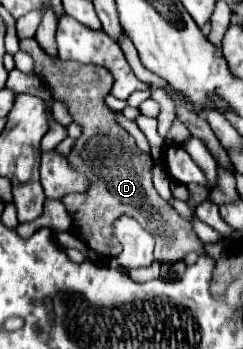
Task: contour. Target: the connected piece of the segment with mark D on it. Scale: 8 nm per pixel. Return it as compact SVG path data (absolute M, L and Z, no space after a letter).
M23 39L21 51L33 57L35 75L47 85L55 101L67 105L69 115L83 129L67 159L75 171L83 173L89 179L89 189L83 193L67 193L61 199L71 215L73 235L81 239L91 251L103 257L115 257L117 253L121 253L121 245L111 235L111 219L117 219L119 215L131 215L147 225L147 229L155 235L157 261L175 263L183 259L189 251L201 253L203 243L193 233L191 223L177 215L177 211L155 191L149 177L153 159L137 149L133 137L117 123L115 113L103 103L103 97L113 87L113 75L109 75L99 65L85 65L77 61L49 57L35 39Z

